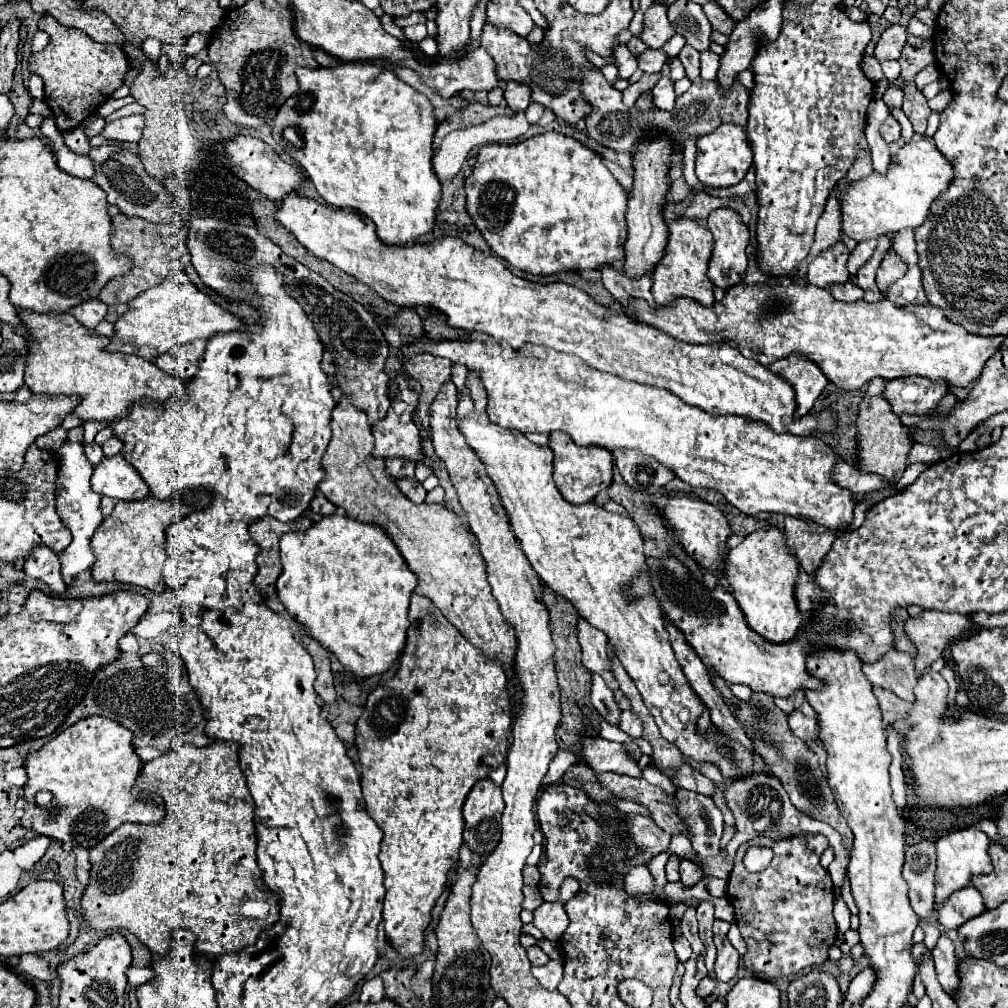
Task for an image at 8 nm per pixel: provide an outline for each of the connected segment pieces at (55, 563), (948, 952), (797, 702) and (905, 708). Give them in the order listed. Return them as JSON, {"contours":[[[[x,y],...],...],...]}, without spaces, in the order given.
{"contours":[[[[39,546],[39,550],[33,550],[31,556],[27,558],[23,570],[27,576],[45,582],[49,586],[49,590],[55,594],[63,594],[67,588],[63,582],[63,576],[61,576],[59,558],[51,548]]],[[[941,934],[937,940],[937,946],[933,948],[931,954],[935,960],[937,978],[943,986],[943,990],[951,994],[951,990],[955,990],[955,982],[959,982],[959,978],[955,978],[955,952],[953,952],[953,942],[949,940],[949,936]]],[[[799,690],[799,694],[793,694],[791,698],[775,698],[775,704],[789,716],[793,710],[799,710],[799,706],[805,702],[805,692]]],[[[875,688],[873,692],[875,692],[877,700],[879,700],[879,706],[881,706],[885,724],[887,724],[887,722],[893,722],[893,720],[897,720],[897,718],[905,718],[907,712],[913,708],[911,702],[905,702],[905,700],[897,698],[897,696],[891,696],[889,690],[879,690],[879,688]]]]}

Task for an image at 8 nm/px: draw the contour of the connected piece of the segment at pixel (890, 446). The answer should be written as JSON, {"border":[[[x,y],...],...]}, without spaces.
{"border":[[[873,378],[861,402],[859,420],[857,420],[857,430],[859,430],[857,440],[859,440],[859,460],[861,460],[859,470],[875,472],[897,482],[907,468],[907,456],[913,448],[913,440],[909,434],[909,428],[901,424],[899,416],[891,410],[889,400],[883,396],[885,384],[887,384],[885,378]]]}

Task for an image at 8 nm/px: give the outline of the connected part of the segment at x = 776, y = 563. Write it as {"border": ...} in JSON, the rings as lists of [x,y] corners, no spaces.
{"border":[[[777,526],[751,532],[727,556],[729,590],[745,612],[747,624],[771,642],[795,638],[803,624],[803,614],[797,608],[795,584],[799,578],[799,560],[787,546],[785,532]]]}

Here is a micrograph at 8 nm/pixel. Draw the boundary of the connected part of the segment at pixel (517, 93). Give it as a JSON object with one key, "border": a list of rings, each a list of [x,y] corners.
{"border":[[[507,82],[505,86],[505,100],[513,112],[525,112],[527,106],[531,104],[529,100],[529,90],[527,86],[519,82]]]}

